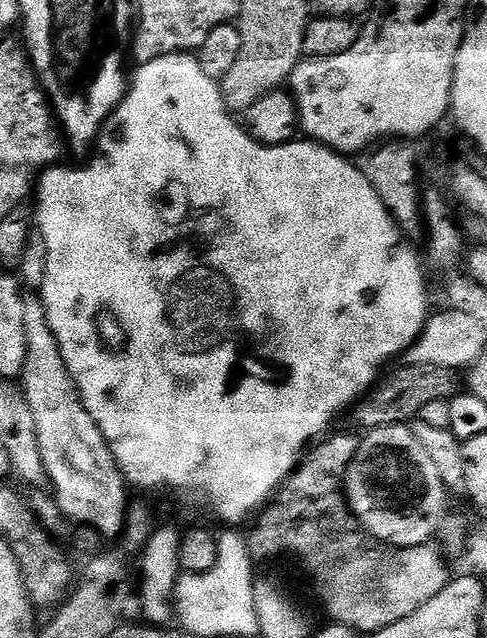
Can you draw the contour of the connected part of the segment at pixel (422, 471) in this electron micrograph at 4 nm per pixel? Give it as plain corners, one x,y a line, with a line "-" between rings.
393,424
387,428
375,428
365,433
359,443
356,458
348,466
344,481
346,503
358,523
384,544
393,544
395,548
415,548
417,544
425,544
435,539
440,522
448,515
446,496
448,490
436,471
432,458
420,442
416,442
416,434
405,424

